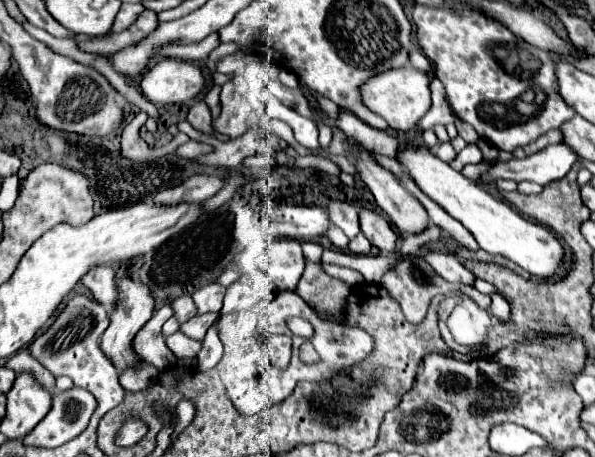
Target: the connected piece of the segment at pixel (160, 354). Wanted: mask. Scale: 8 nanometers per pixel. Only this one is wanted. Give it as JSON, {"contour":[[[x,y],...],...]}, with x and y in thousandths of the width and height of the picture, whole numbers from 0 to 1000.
{"contour":[[[274,670],[267,674],[254,700],[230,726],[227,744],[224,744],[224,770],[240,783],[244,792],[257,796],[267,814],[294,801],[294,779],[291,770],[281,761],[277,753],[277,735],[271,731],[271,713],[291,691],[287,670]]]}

